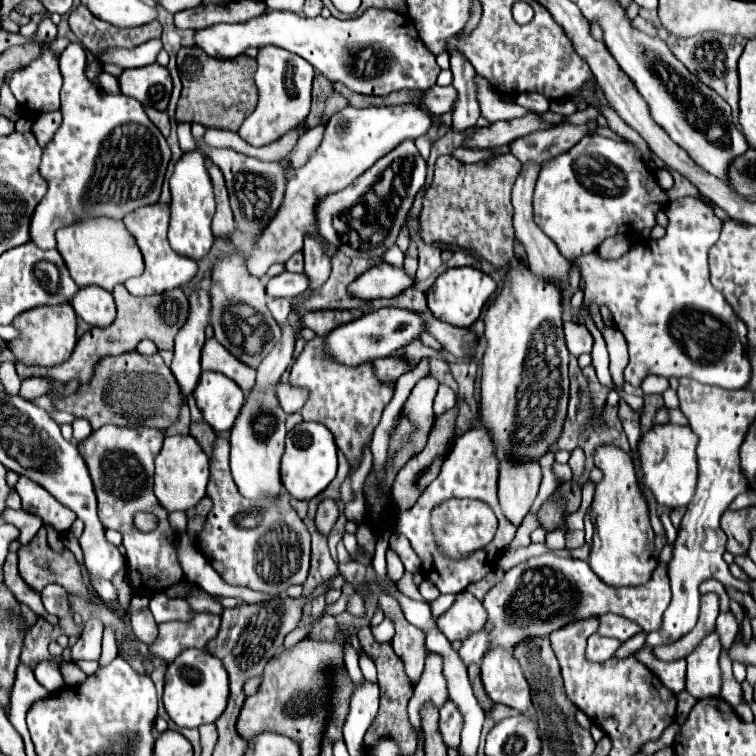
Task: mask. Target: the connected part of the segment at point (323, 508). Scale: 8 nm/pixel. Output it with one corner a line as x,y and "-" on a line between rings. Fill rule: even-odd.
323,500
317,508
317,516
315,516
315,526
319,530
319,534
323,536
329,536
335,520
339,516
339,510
337,510
337,502
335,500

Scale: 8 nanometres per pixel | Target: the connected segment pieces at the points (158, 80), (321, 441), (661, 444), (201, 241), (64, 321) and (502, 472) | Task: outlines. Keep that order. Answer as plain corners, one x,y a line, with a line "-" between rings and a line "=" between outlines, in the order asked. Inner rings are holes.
153,62
141,68
123,70
123,74
119,76
119,84
125,96
139,100
143,106
167,110
173,84
167,68
163,68
161,64
=
301,422
287,434
285,454
281,460
281,482
293,498
311,500
323,492
337,474
337,446
333,434
323,424
=
663,424
653,426
649,432
643,434
639,442
639,456
641,468
645,474
645,484
653,492
655,500
667,508
681,508
689,506
693,492
697,488
697,436
689,426
675,426
=
195,150
189,154
183,154
181,160
175,164
175,172
171,176
171,208
173,218
169,224
169,244
171,248
187,256
191,260
201,260
209,254
213,246
213,232
211,232
211,220
215,214
215,198
213,198
213,182
207,170
207,158
=
69,304
61,306
45,306
45,308
33,308
31,312
23,312
23,316
17,316
13,320
13,326
21,330
21,338
9,342
9,350
19,358
23,364
35,364
35,366
55,366
65,362
75,348
77,334
75,334
75,324
77,316
75,310
=
507,458
499,464
499,504
505,518
519,526
529,514
541,484
541,468
533,464
515,464

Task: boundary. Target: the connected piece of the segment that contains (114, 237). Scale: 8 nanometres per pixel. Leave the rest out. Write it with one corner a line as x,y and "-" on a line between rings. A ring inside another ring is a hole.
107,216
79,220
77,224
57,230
55,238
57,250
63,256
71,278
79,288
95,284
111,292
117,284
125,282
127,278
143,274
143,256
133,234
125,228
123,220
109,220

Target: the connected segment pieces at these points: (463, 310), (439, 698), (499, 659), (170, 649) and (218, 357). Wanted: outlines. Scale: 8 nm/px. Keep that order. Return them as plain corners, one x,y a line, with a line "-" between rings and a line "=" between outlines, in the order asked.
471,266
449,268
427,290
427,306
435,318
449,322
453,326
459,326
459,328
471,328
475,320
481,316
483,306
495,294
495,290
497,290
495,280
489,274
485,274
483,270
477,270
=
429,654
425,662
425,670
415,686
415,694
409,700
409,722
413,730
417,732
417,742
423,744
423,730
421,730
421,710
425,708
425,702
433,704
435,708
441,708
449,700
449,688
443,674
443,656
441,654
=
501,648
487,652
481,660
481,678
493,702
511,706
525,718
535,720
531,688
511,652
=
191,612
189,622
163,622
159,626
159,636
149,644
149,656
163,662
173,662
185,648
205,650
209,640
217,636
221,620
215,614
=
209,338
205,342
201,354
201,366
203,370
215,370
229,376
239,384
243,392
249,392
249,388
253,388
255,384
255,370
241,364
241,360
231,356
215,338

